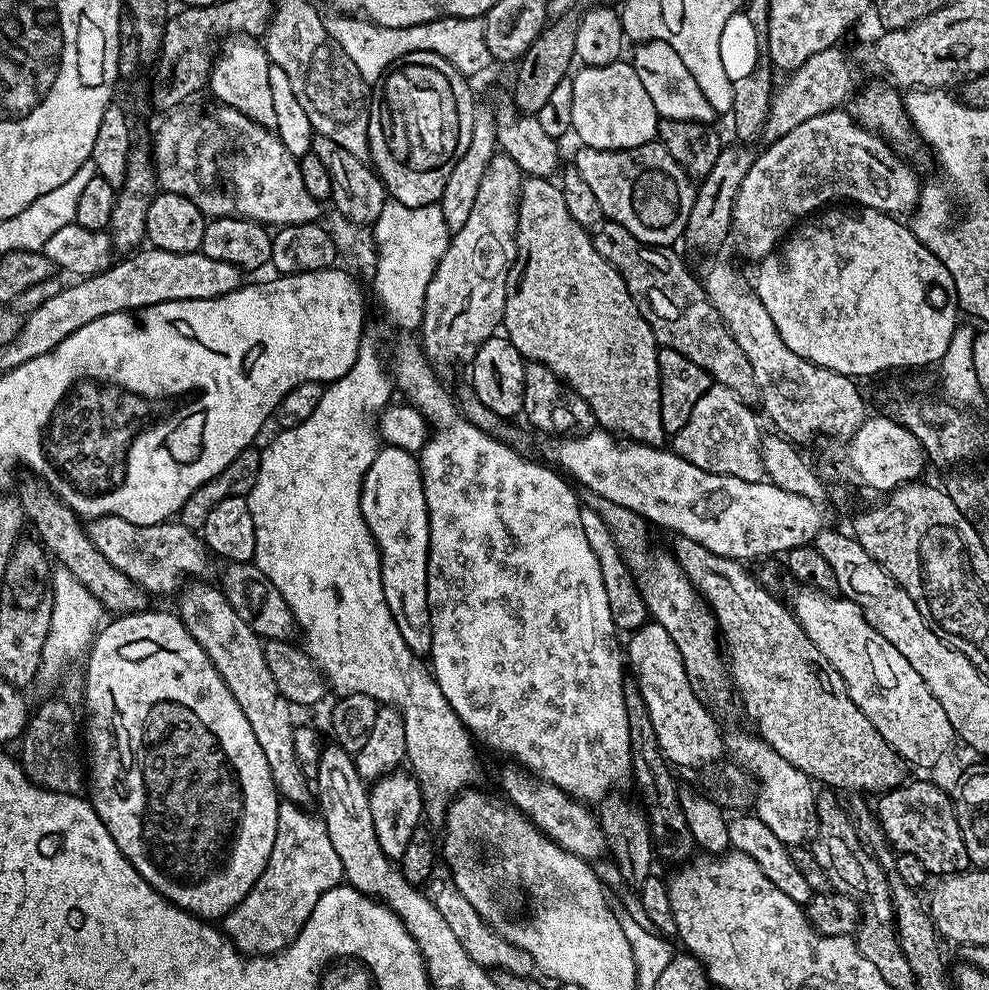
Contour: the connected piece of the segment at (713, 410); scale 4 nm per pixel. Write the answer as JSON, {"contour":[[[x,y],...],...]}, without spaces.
{"contour":[[[713,383],[698,398],[690,413],[690,422],[671,437],[671,447],[694,466],[707,472],[742,478],[742,482],[758,482],[765,479],[760,442],[762,431],[753,409],[741,400],[734,390]]]}

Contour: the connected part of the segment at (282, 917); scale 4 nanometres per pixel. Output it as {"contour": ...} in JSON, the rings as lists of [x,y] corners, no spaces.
{"contour":[[[289,802],[277,807],[273,849],[266,868],[242,902],[223,917],[222,931],[239,952],[254,956],[281,952],[300,933],[318,898],[344,880],[344,867],[323,819],[316,814],[311,816],[308,810]]]}

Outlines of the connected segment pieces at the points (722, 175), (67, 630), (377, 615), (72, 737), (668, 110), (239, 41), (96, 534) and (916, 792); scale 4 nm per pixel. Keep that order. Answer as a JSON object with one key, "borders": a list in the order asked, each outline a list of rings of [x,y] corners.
{"borders":[[[[739,142],[721,147],[718,154],[718,162],[699,181],[696,189],[696,201],[690,206],[690,218],[684,227],[683,239],[688,240],[692,248],[700,252],[716,252],[733,235],[732,215],[734,214],[734,202],[738,198],[738,190],[742,186],[742,178],[750,170],[750,166],[757,158],[757,153],[751,147]]],[[[61,566],[55,567],[50,574],[50,587],[54,614],[50,622],[50,634],[46,638],[46,646],[42,646],[42,662],[36,675],[36,684],[52,684],[76,659],[83,657],[92,646],[92,641],[101,627],[102,607],[83,584],[70,571]]],[[[371,338],[361,340],[360,353],[354,362],[354,366],[350,366],[350,370],[346,370],[346,374],[342,374],[342,378],[331,381],[325,387],[322,394],[322,402],[318,402],[318,407],[314,409],[314,414],[310,414],[310,418],[306,418],[306,422],[302,422],[298,426],[277,431],[277,436],[268,445],[263,445],[260,453],[258,482],[254,482],[254,490],[250,490],[250,494],[246,497],[250,506],[250,514],[254,518],[254,542],[256,543],[254,563],[258,566],[258,570],[262,570],[262,574],[266,574],[266,578],[270,578],[270,582],[274,582],[274,586],[278,586],[282,598],[286,598],[286,606],[290,606],[297,625],[302,626],[302,636],[304,632],[302,647],[307,652],[308,657],[320,668],[320,673],[324,675],[327,687],[331,691],[333,688],[336,694],[340,696],[366,694],[370,698],[379,701],[381,705],[399,706],[405,717],[410,718],[413,725],[416,723],[418,727],[424,728],[424,736],[410,734],[406,738],[406,746],[408,747],[406,760],[407,763],[412,763],[413,769],[411,768],[411,771],[422,785],[423,791],[425,793],[436,792],[433,794],[432,800],[434,803],[440,804],[444,800],[444,796],[440,792],[454,791],[459,786],[460,780],[468,780],[475,774],[476,752],[472,749],[473,737],[446,702],[442,690],[430,675],[429,669],[425,665],[424,668],[420,665],[423,663],[417,659],[412,649],[406,646],[402,634],[398,634],[398,626],[390,614],[390,606],[386,606],[386,594],[382,590],[380,551],[370,534],[370,530],[366,526],[366,522],[362,518],[362,510],[360,509],[362,482],[366,478],[366,470],[370,470],[370,464],[374,462],[374,458],[382,447],[382,441],[378,435],[378,413],[382,408],[380,392],[393,391],[394,388],[393,381],[390,379],[389,369],[386,367],[385,357],[383,360],[379,356],[379,352],[379,346]]],[[[48,700],[28,718],[28,727],[22,733],[24,745],[18,751],[20,767],[33,784],[51,792],[79,793],[80,783],[85,783],[86,768],[80,765],[76,748],[76,716],[64,700]]],[[[646,40],[635,45],[636,53],[630,57],[632,69],[638,74],[650,102],[654,102],[657,116],[665,120],[693,120],[699,124],[712,124],[718,114],[706,102],[706,94],[694,82],[694,74],[686,70],[686,62],[678,58],[674,46],[661,40]]],[[[231,35],[219,45],[218,55],[209,74],[207,87],[219,103],[233,108],[264,128],[275,129],[274,101],[270,94],[270,61],[264,45],[251,36]]],[[[98,516],[87,521],[86,531],[90,542],[110,565],[117,567],[153,597],[175,593],[189,578],[203,577],[200,575],[207,570],[210,561],[203,539],[179,522],[138,526],[126,518]]],[[[928,778],[908,783],[888,789],[874,804],[876,819],[880,821],[889,845],[896,852],[914,854],[930,874],[951,874],[967,869],[970,861],[953,797]]]]}

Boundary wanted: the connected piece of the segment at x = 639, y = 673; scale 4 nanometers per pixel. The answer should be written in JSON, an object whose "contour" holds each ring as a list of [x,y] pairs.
{"contour":[[[655,622],[643,624],[626,640],[626,664],[650,710],[650,722],[654,722],[654,734],[658,734],[658,746],[669,765],[711,765],[726,752],[726,736],[708,713],[709,705],[696,695],[688,681],[686,666],[674,638]]]}

